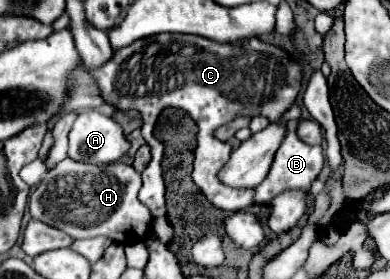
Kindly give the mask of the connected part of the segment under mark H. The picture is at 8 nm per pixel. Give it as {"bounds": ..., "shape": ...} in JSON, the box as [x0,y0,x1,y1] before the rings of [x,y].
{"bounds":[29,159,151,245],"shape":[[[65,159],[49,169],[39,187],[31,193],[29,213],[33,219],[53,225],[75,239],[103,235],[125,245],[145,239],[151,227],[149,209],[137,199],[139,187],[141,175],[131,165],[89,165]]]}

